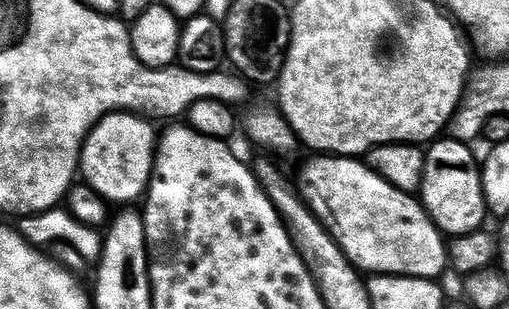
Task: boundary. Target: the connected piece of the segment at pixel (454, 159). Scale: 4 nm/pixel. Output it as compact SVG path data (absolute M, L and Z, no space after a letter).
M451 136L441 137L433 141L426 150L426 168L424 169L424 179L418 191L422 199L422 205L435 222L440 233L452 238L461 238L464 234L473 234L475 230L481 229L485 225L484 218L489 217L488 205L484 203L484 175L481 163L476 162L472 155L473 147L466 142L457 142Z

